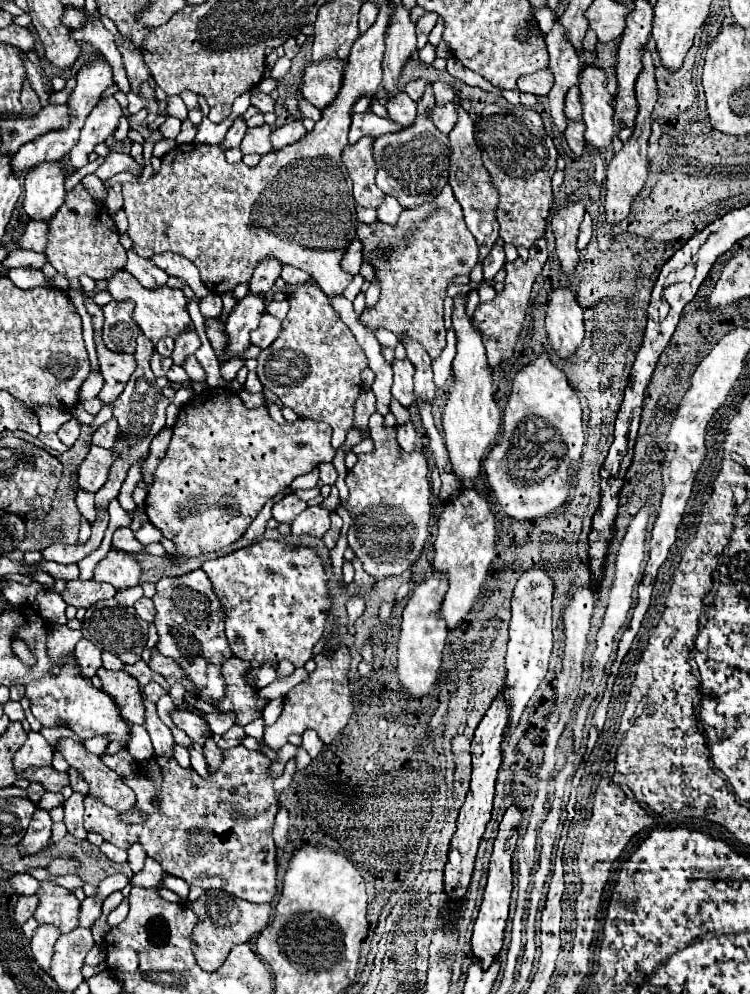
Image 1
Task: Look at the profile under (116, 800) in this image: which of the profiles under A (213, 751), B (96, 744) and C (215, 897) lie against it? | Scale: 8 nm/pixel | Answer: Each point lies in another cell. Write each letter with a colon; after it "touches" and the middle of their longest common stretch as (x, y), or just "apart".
A: apart
B: touches (86, 749)
C: apart

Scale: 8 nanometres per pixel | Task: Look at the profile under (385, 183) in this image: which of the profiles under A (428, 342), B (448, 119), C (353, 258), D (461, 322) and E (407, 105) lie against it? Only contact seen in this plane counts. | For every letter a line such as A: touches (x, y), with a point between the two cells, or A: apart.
A: touches (427, 201)
B: touches (434, 122)
C: apart
D: apart
E: touches (414, 118)

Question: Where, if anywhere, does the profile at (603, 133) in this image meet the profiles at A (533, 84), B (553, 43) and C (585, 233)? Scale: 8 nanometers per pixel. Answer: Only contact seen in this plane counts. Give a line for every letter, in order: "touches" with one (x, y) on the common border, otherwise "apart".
A: apart
B: touches (578, 75)
C: apart

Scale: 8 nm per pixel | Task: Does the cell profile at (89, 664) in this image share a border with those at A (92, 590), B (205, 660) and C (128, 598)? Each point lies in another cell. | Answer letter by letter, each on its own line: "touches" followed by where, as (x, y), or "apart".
A: apart
B: apart
C: apart

